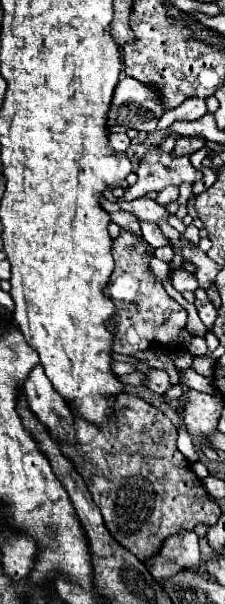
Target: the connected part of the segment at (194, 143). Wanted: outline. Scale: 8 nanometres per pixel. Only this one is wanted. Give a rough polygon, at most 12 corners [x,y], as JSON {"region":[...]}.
{"region":[[180,137],[174,151],[194,153],[206,145],[204,137]]}

